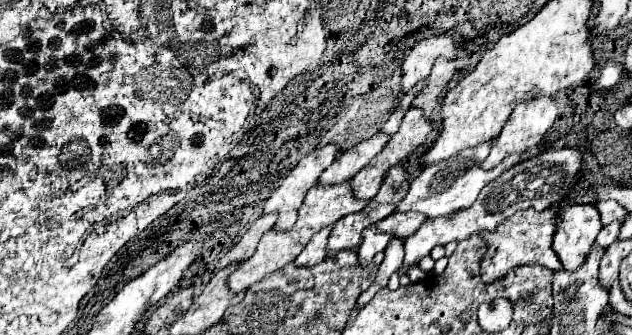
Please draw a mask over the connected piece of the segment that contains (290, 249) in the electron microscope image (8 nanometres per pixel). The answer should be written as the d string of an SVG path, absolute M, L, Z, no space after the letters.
M341 183L341 185L331 185L331 187L313 187L305 199L303 199L303 205L299 207L299 215L297 215L297 223L293 225L293 229L289 231L281 231L281 233L275 233L275 231L267 231L259 245L257 245L257 251L253 253L253 257L249 257L247 261L239 263L239 267L229 275L227 279L227 285L233 293L239 293L239 291L245 291L249 289L253 283L257 283L259 279L263 279L265 275L277 271L277 269L283 269L287 263L293 261L293 257L297 257L301 253L301 249L307 245L307 241L323 227L327 225L333 225L337 223L341 217L349 215L349 213L357 213L361 211L369 201L359 201L351 195L351 187L349 183Z

